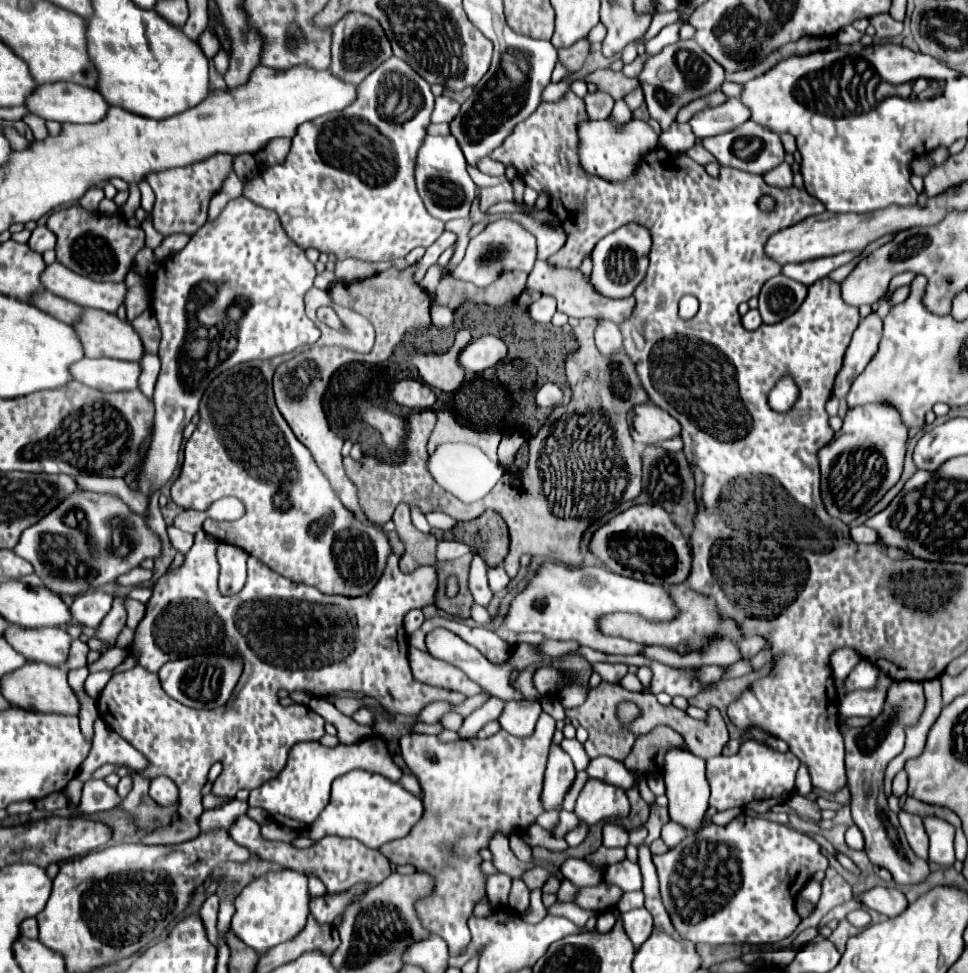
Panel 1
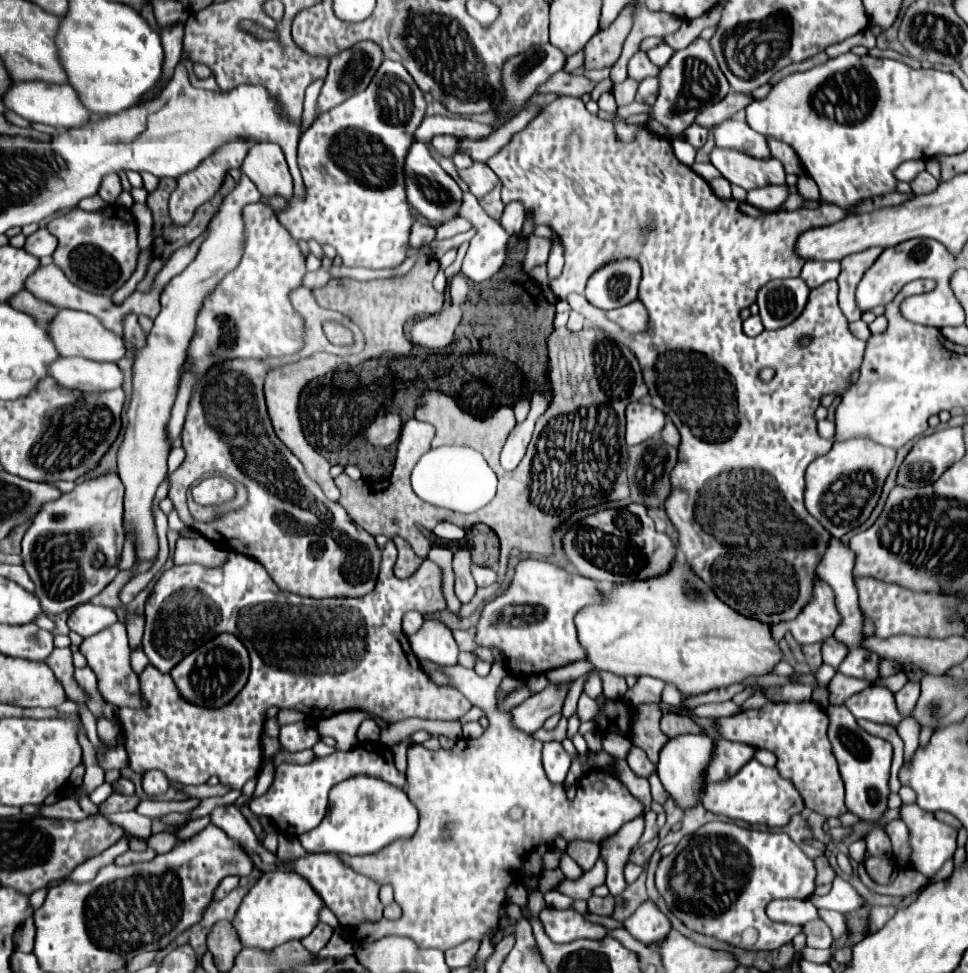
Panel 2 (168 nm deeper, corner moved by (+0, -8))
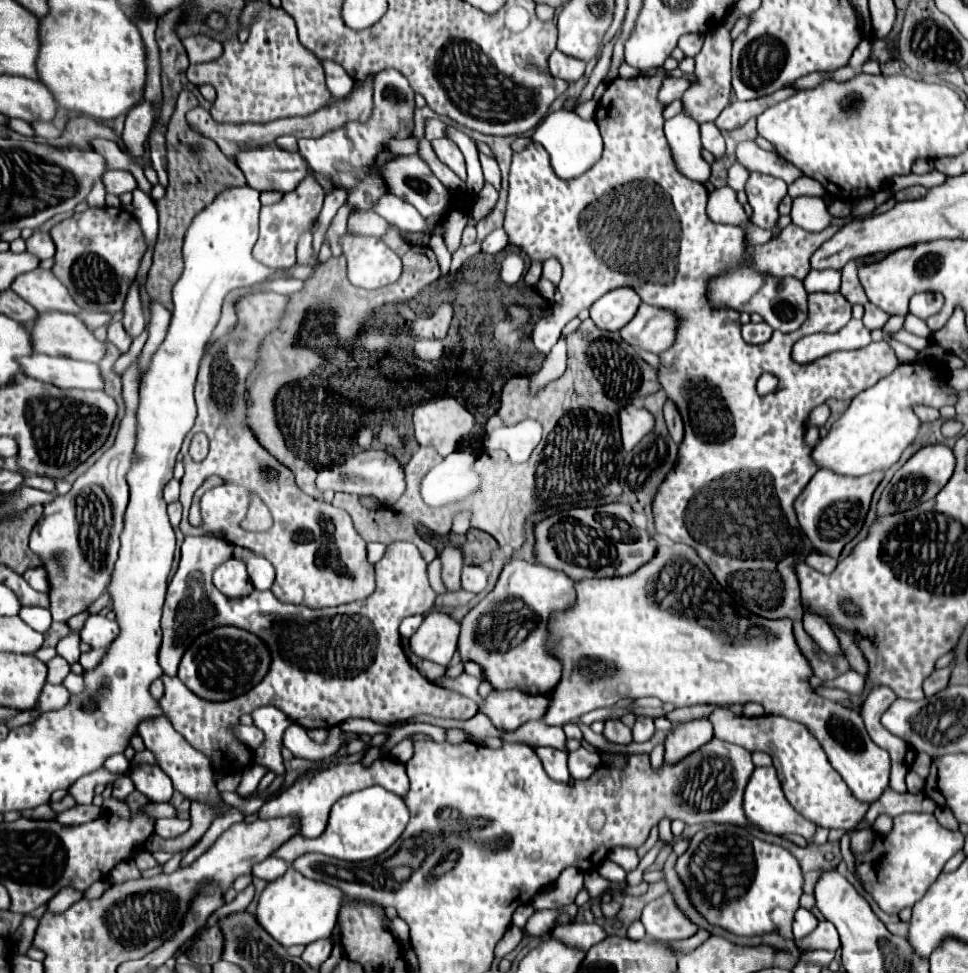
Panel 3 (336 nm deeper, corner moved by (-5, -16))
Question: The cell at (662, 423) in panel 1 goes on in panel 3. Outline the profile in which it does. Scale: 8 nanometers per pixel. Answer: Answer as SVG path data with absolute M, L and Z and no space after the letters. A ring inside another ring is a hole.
M627 404L619 410L619 424L621 424L621 442L623 450L633 450L635 444L653 428L653 416L635 404Z

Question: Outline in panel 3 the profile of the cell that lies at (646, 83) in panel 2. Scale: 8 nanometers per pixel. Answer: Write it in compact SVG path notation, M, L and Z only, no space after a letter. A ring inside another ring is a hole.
M665 78L663 88L659 90L659 100L663 104L671 104L673 100L683 96L685 88L689 88L689 80L687 78Z

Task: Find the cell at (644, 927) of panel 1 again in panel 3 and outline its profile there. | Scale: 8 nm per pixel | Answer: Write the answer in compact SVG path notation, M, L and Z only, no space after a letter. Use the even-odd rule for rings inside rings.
M669 890L643 908L641 922L643 922L649 938L663 940L663 942L683 940L683 938L693 936L699 930L699 926L693 924L679 910L679 906L675 904L675 898Z

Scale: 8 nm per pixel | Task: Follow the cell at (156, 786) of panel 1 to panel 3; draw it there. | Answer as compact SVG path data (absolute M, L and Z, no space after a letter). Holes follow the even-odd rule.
M135 764L129 768L129 778L135 788L143 792L151 802L169 802L173 796L173 782L155 764Z

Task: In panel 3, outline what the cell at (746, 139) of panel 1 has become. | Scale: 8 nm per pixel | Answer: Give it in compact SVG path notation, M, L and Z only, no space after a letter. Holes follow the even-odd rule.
M751 172L745 192L747 192L749 204L753 208L751 222L759 228L771 230L773 236L777 236L777 232L781 232L777 228L777 220L779 220L777 206L783 200L783 196L787 194L787 184L779 178Z

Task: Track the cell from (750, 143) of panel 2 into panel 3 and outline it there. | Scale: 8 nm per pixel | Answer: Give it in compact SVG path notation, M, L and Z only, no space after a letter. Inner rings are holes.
M753 140L739 142L739 146L737 146L737 160L741 164L745 164L751 172L777 176L777 178L785 180L787 184L793 184L799 176L803 176L803 172L797 166L793 166L787 160L783 160L783 156L779 156L777 152L761 150Z

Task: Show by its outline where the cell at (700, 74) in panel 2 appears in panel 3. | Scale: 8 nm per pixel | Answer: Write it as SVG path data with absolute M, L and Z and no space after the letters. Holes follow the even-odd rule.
M719 26L705 34L703 50L695 56L695 76L697 82L689 86L689 90L683 94L683 112L689 114L699 124L703 122L715 122L715 118L723 112L723 108L729 104L729 92L731 92L731 34L725 26Z

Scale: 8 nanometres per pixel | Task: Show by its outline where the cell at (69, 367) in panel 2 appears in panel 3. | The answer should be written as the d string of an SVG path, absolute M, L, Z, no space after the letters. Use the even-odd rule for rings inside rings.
M35 354L25 356L25 360L21 360L21 368L25 368L25 376L49 382L59 388L103 390L103 378L99 374L97 364Z

